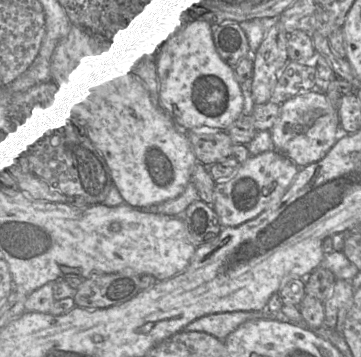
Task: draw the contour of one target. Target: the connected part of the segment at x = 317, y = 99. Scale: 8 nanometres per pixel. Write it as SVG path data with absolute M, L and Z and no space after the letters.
M315 91L298 94L282 103L270 133L275 151L290 159L299 168L323 159L342 134L337 111L326 95Z

